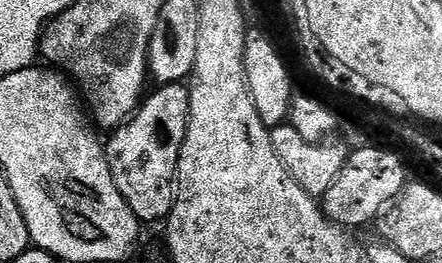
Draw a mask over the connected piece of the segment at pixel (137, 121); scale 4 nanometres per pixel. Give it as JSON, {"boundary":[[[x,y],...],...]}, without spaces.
{"boundary":[[[184,83],[162,84],[156,90],[158,92],[150,91],[142,99],[141,107],[133,113],[128,123],[116,129],[110,135],[113,137],[105,144],[105,157],[111,166],[111,178],[115,178],[115,186],[119,186],[119,194],[123,194],[127,206],[141,222],[164,221],[169,211],[173,209],[173,205],[177,203],[177,167],[185,135],[189,129],[191,98],[188,87]]]}

